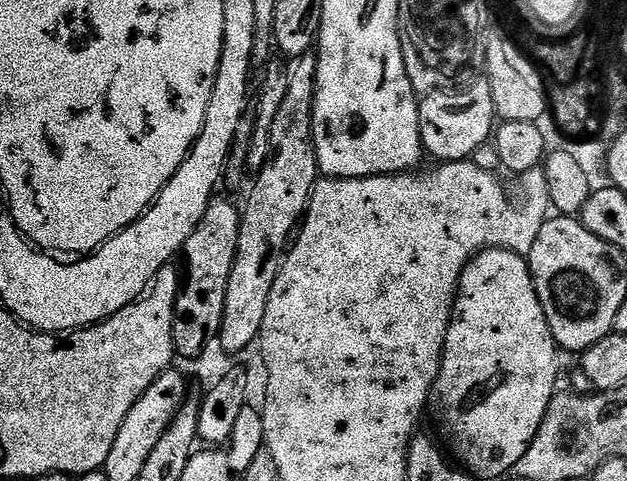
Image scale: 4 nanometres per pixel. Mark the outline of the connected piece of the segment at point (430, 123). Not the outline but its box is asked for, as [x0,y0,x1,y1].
[418,82,496,162]

